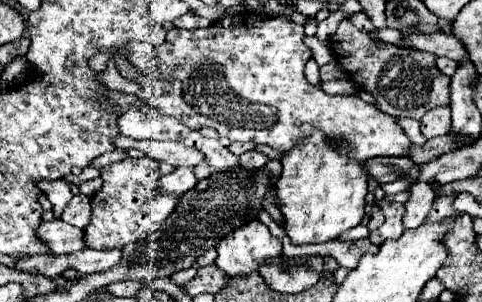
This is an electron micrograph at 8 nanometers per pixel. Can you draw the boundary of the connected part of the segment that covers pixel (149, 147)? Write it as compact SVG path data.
M120 136L114 138L114 144L118 148L136 148L142 150L146 156L158 160L158 162L168 162L172 166L198 166L202 162L206 162L204 154L198 150L192 150L184 144L178 142L156 142L156 140L134 140L128 136Z

